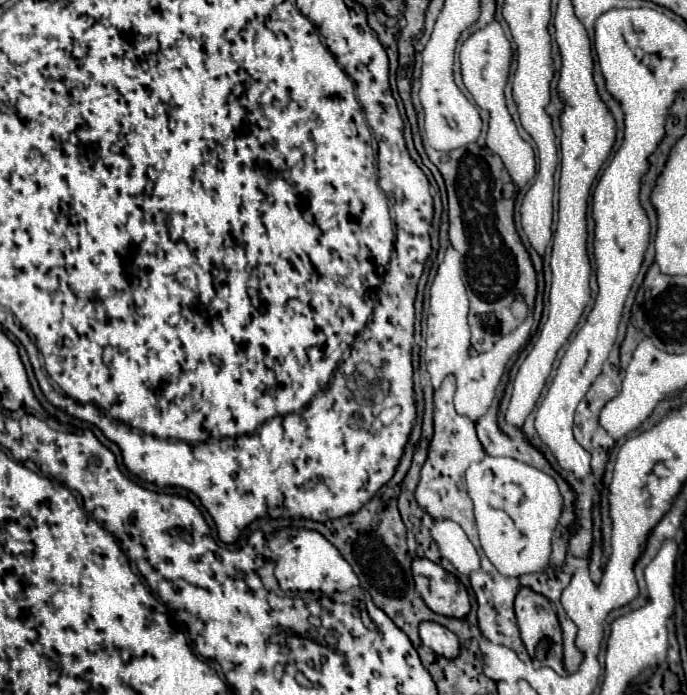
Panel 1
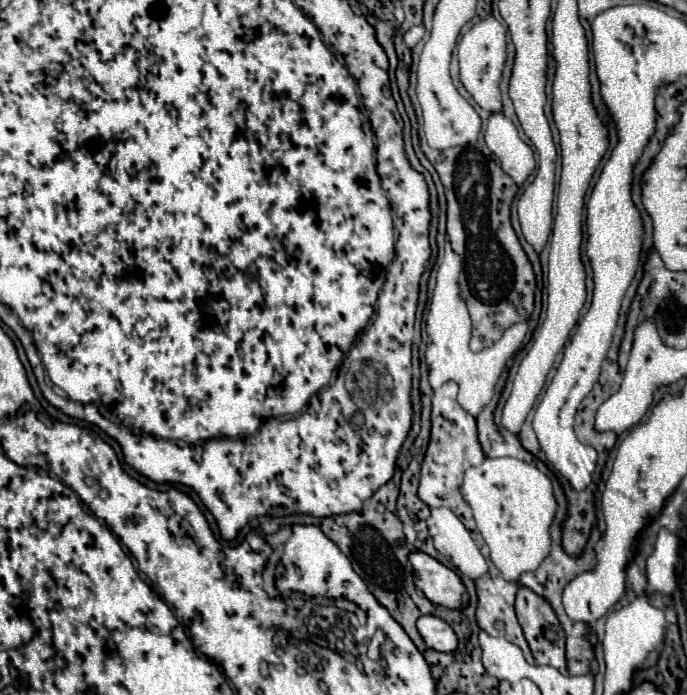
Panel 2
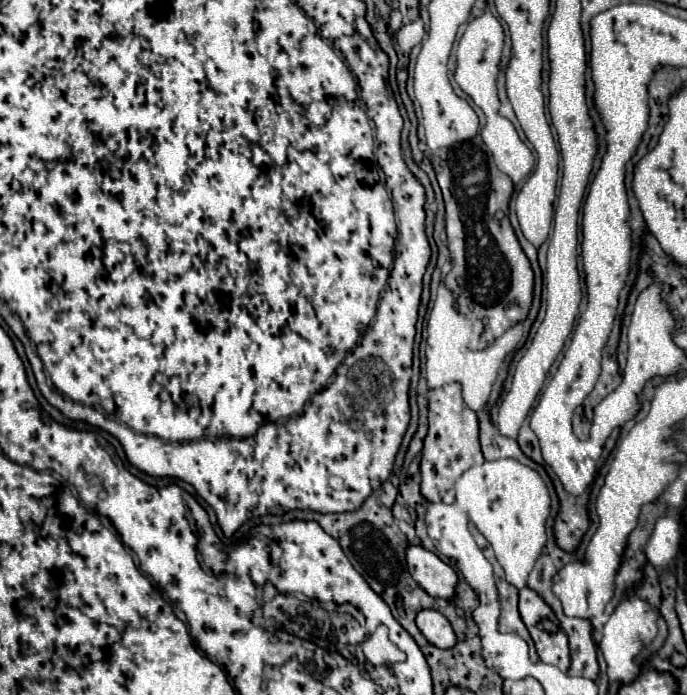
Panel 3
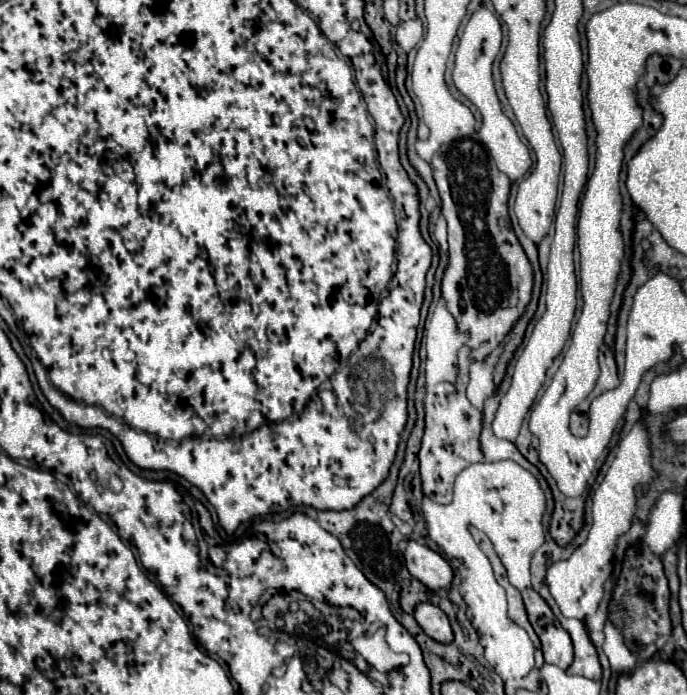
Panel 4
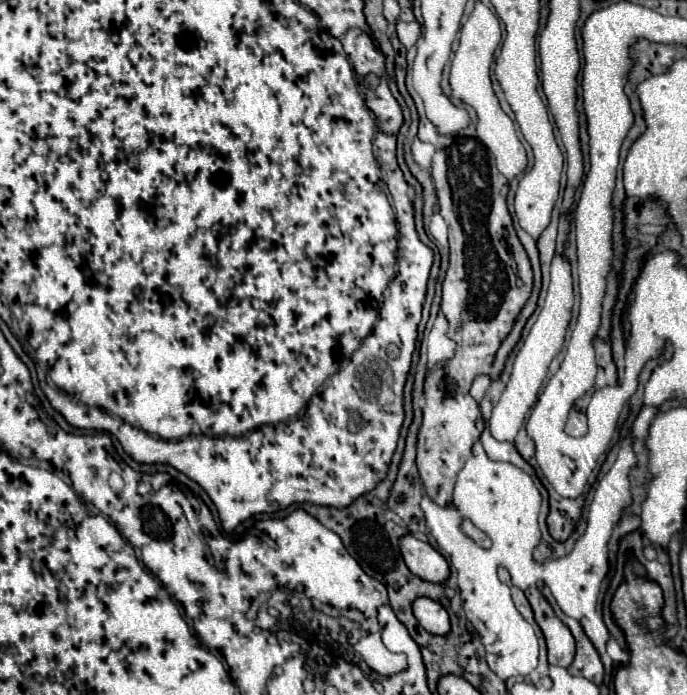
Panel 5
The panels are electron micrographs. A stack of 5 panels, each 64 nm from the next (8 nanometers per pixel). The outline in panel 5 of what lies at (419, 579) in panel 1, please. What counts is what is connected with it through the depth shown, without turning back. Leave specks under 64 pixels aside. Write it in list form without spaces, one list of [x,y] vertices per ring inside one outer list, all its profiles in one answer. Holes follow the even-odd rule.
[[[406,534],[400,540],[400,552],[414,576],[420,576],[422,580],[434,584],[444,584],[448,580],[450,568],[446,564],[446,558],[440,552],[436,552],[428,542],[422,542],[416,536]]]

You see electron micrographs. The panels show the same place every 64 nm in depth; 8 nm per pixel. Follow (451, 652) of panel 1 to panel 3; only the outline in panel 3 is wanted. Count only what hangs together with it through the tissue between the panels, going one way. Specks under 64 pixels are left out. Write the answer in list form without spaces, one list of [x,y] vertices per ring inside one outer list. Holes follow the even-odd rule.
[[[436,610],[420,612],[416,616],[416,626],[424,634],[424,638],[436,648],[446,650],[446,648],[452,648],[456,644],[456,636],[454,636],[450,622]]]

